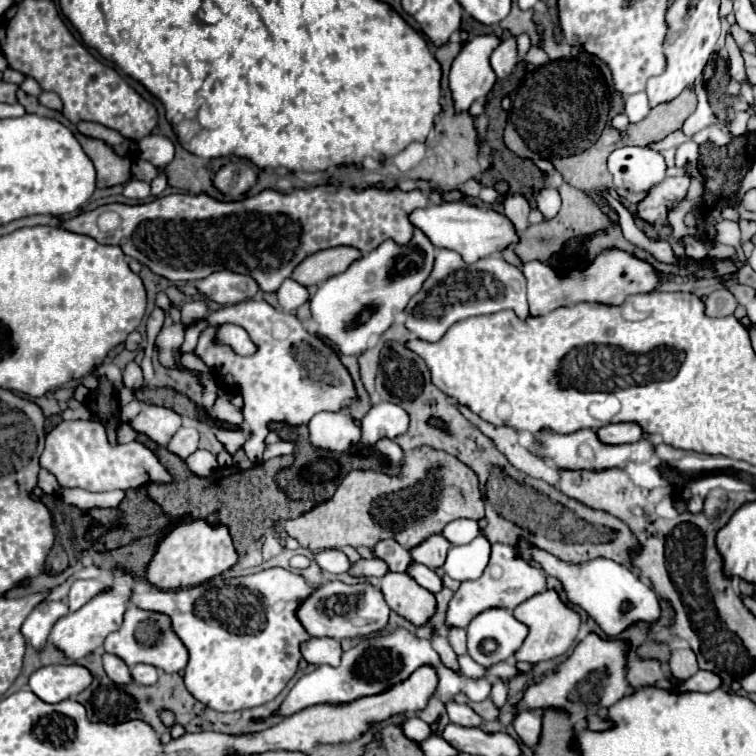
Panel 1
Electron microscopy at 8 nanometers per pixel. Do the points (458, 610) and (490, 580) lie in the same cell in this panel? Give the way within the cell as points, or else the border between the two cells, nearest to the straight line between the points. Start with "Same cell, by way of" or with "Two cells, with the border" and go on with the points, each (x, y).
Same cell, by way of (478, 600)

